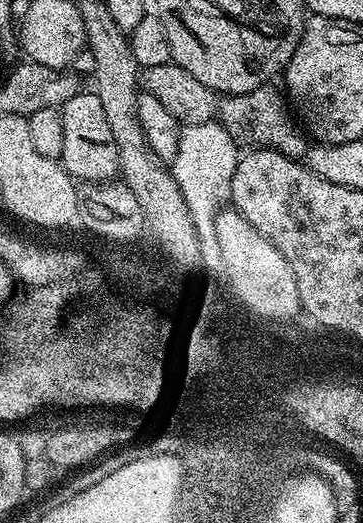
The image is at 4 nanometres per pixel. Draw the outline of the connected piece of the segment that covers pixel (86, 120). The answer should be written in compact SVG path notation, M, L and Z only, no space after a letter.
M80 90L60 107L64 125L61 165L72 179L83 184L106 184L119 174L119 153L117 140L105 120L105 108L93 90Z

